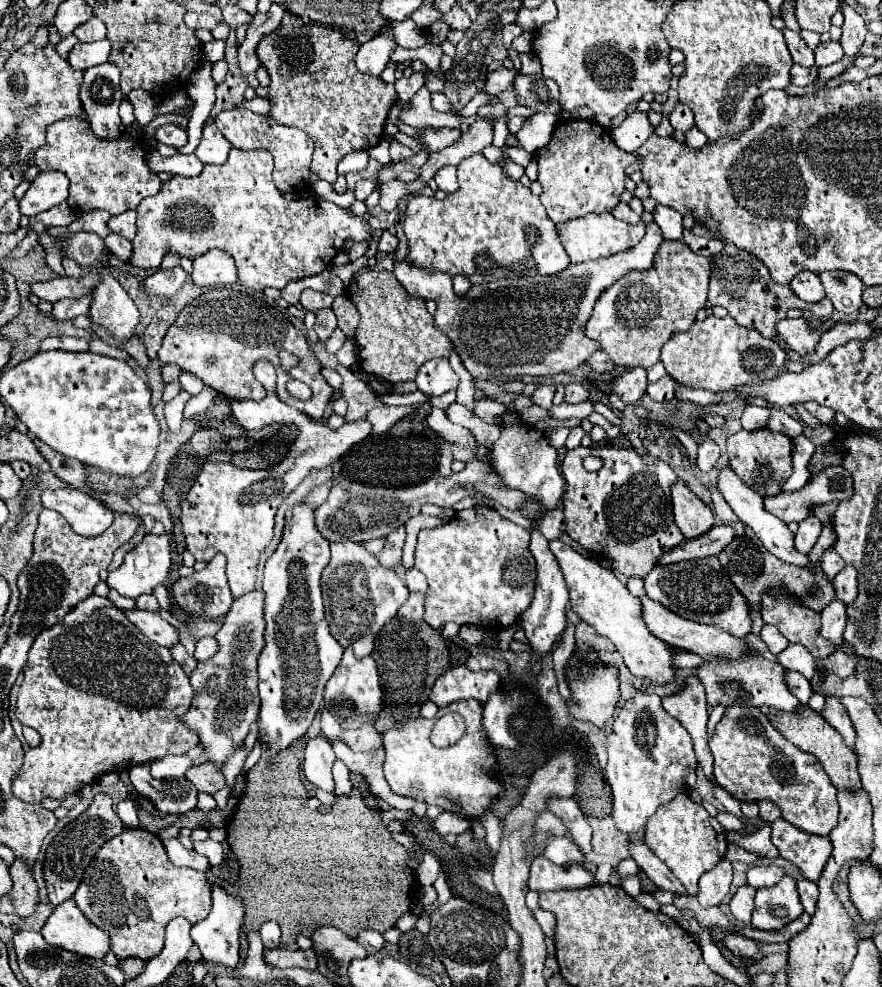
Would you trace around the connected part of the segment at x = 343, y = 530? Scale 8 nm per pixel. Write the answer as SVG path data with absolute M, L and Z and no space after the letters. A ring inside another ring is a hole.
M471 459L465 465L465 469L459 473L453 473L449 477L435 475L419 485L403 487L403 489L369 487L369 485L361 485L361 483L353 483L353 481L343 481L339 485L333 485L327 501L319 509L315 509L315 525L317 525L319 533L323 533L323 537L331 543L335 543L335 541L363 543L363 541L369 541L375 537L389 535L395 527L403 525L409 517L419 515L419 509L425 503L433 503L439 507L453 507L463 497L473 495L473 491L499 501L501 505L505 505L511 511L521 511L521 505L535 501L531 495L525 495L525 493L519 493L515 489L501 485L499 477L495 475L495 471L491 469L489 463Z

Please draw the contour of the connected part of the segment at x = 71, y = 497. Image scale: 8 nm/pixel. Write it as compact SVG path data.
M45 489L41 493L41 499L47 509L61 513L67 523L83 537L101 535L105 529L111 527L117 515L95 497L77 489Z

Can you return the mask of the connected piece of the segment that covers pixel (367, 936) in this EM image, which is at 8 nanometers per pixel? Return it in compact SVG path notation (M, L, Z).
M363 931L359 937L357 937L359 943L365 943L365 945L371 945L375 949L381 949L385 945L385 939L381 937L381 933L377 931Z

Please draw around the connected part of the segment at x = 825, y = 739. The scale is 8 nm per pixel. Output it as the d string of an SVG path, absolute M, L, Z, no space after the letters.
M803 705L803 709L799 709L799 713L783 713L781 709L771 709L771 707L761 707L761 713L769 717L771 725L785 739L795 743L799 749L817 755L817 759L821 761L825 773L831 777L831 781L837 789L855 789L857 785L861 785L859 775L857 775L857 757L843 745L841 735L817 711Z

